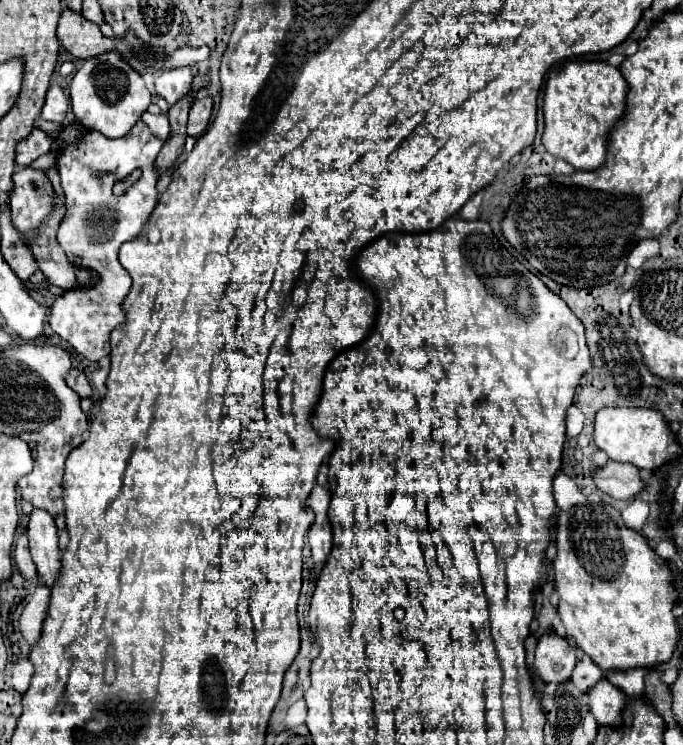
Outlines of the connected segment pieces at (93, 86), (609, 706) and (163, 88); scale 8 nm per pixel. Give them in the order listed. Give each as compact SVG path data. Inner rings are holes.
M116 50L98 54L98 58L88 58L70 82L70 104L76 120L88 130L98 130L108 138L128 134L146 112L150 100L152 94L142 76Z
M608 680L596 682L588 692L590 712L602 726L618 726L620 724L620 710L626 704L626 694L612 686Z
M188 66L170 70L170 72L160 72L160 76L154 82L156 94L166 98L170 106L174 106L178 100L182 100L182 96L186 96L186 92L190 90L190 84L192 84L192 74Z

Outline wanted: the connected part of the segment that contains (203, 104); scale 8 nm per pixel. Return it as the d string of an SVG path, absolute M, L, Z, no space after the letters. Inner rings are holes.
M206 96L202 100L194 100L190 108L190 118L188 118L188 136L198 138L200 134L204 134L204 130L208 128L210 116L212 116L212 98Z

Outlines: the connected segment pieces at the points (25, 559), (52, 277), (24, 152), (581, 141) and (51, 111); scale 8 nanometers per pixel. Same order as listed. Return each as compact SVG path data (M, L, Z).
M22 534L18 536L16 540L16 546L14 546L14 560L16 560L16 566L18 566L18 572L24 580L36 580L36 566L30 558L30 552L28 552L28 538Z
M56 196L56 208L50 214L50 220L42 226L40 234L30 242L30 250L50 284L60 286L62 290L72 290L78 286L74 268L68 262L64 250L56 242L56 230L60 220L64 218L64 212L66 212L64 202L60 196Z
M34 128L32 134L28 138L24 138L18 148L16 148L16 164L18 168L26 168L30 166L38 156L42 154L48 154L50 152L50 146L52 146L52 138L42 132L40 128Z
M564 60L558 66L552 68L546 88L544 88L544 134L542 134L542 144L546 150L572 164L576 170L596 170L602 166L608 154L608 134L612 126L618 124L618 118L622 118L626 110L626 94L628 94L628 84L624 76L620 74L618 68L610 66L608 62L602 60Z
M52 84L46 94L40 118L46 122L62 122L66 118L66 112L68 112L68 98L58 84Z

